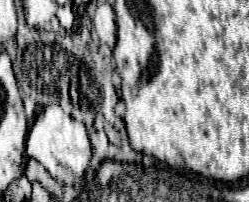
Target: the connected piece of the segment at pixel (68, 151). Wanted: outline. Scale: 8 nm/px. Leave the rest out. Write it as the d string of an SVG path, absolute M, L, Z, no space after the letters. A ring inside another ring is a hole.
M49 105L37 115L27 137L27 157L37 159L59 183L73 185L83 179L89 169L91 155L93 149L85 125L65 115L59 105Z

